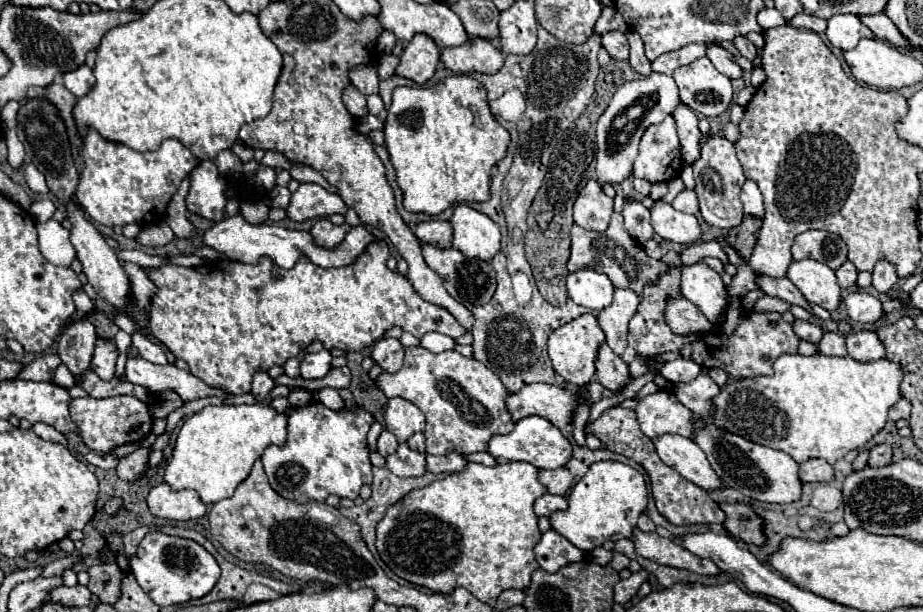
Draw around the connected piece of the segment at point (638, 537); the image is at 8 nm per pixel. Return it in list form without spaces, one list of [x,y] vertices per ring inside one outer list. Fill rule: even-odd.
[[[634,528],[634,548],[636,554],[640,554],[642,558],[654,560],[662,566],[672,566],[672,568],[686,568],[690,572],[696,574],[704,574],[704,576],[714,576],[720,572],[720,568],[708,560],[708,558],[700,558],[696,554],[692,554],[690,550],[686,550],[684,546],[680,546],[676,540],[670,538],[662,538],[656,532],[642,532],[638,528]]]

